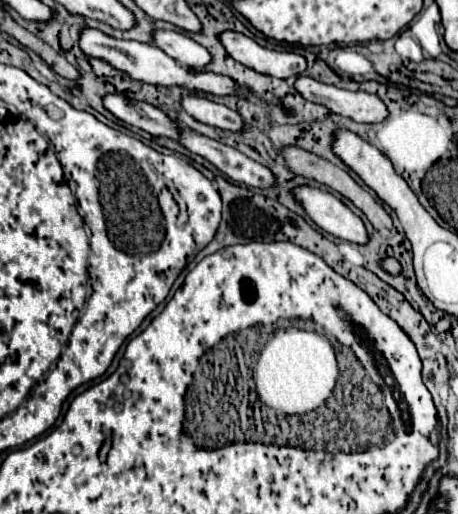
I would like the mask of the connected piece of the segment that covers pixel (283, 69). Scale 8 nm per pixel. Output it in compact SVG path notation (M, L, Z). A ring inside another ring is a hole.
M222 31L220 43L224 45L224 49L232 59L270 77L280 77L280 79L298 77L306 69L306 59L302 55L266 49L236 31Z

